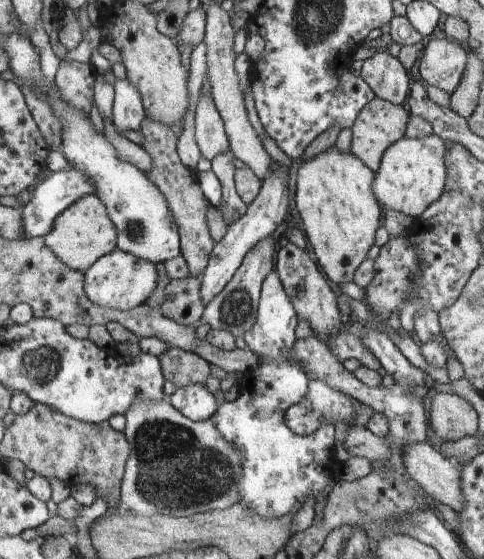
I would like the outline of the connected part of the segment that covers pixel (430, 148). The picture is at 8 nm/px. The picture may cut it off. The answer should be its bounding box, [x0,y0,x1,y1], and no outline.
[373,134,447,218]

